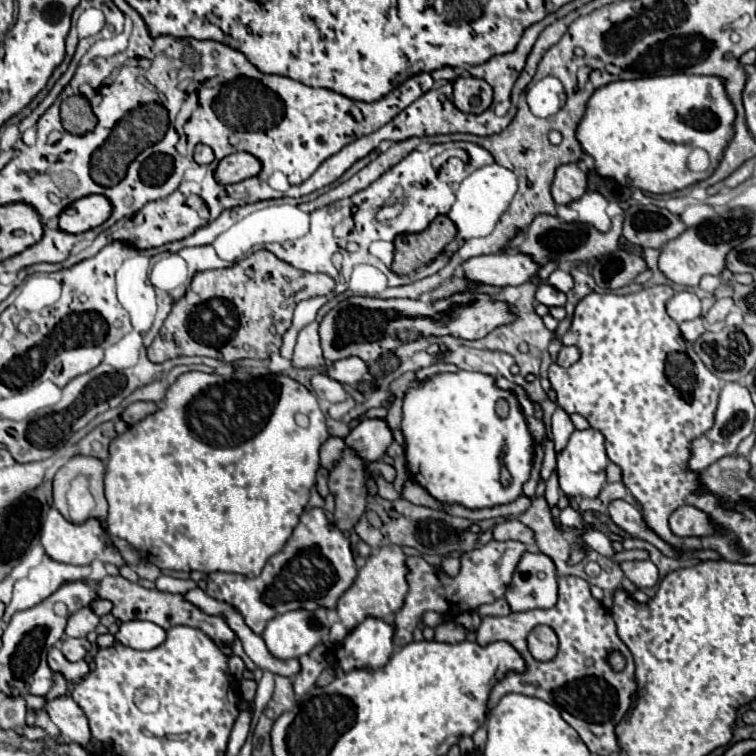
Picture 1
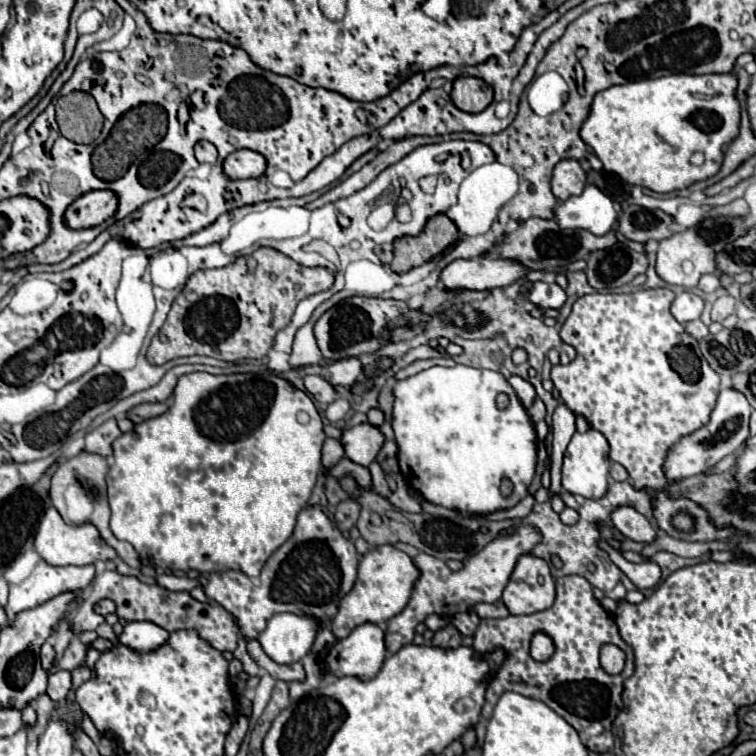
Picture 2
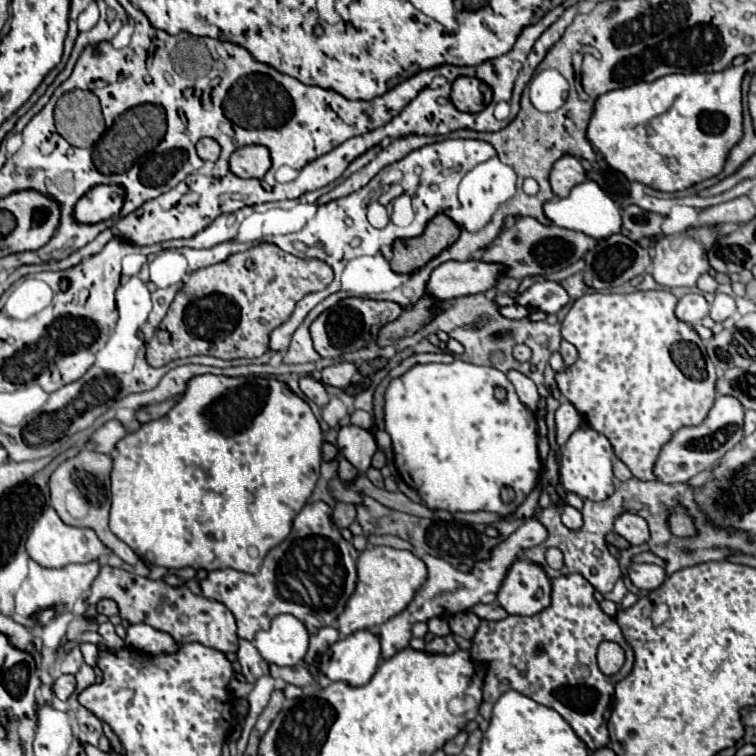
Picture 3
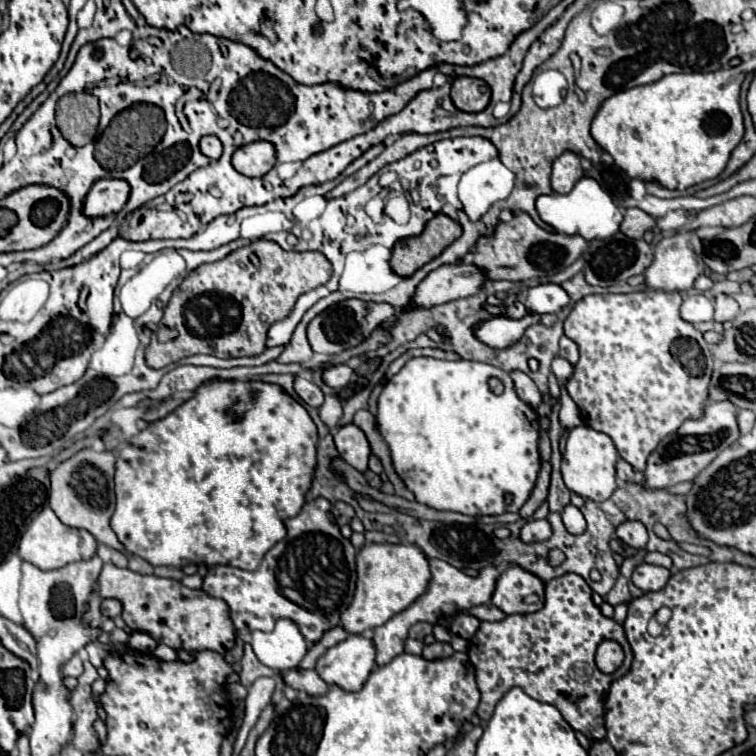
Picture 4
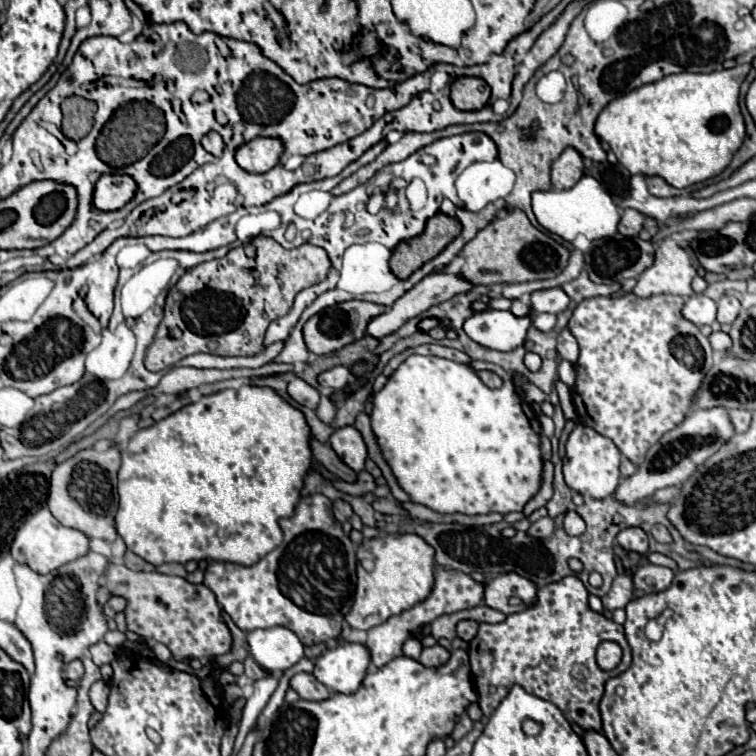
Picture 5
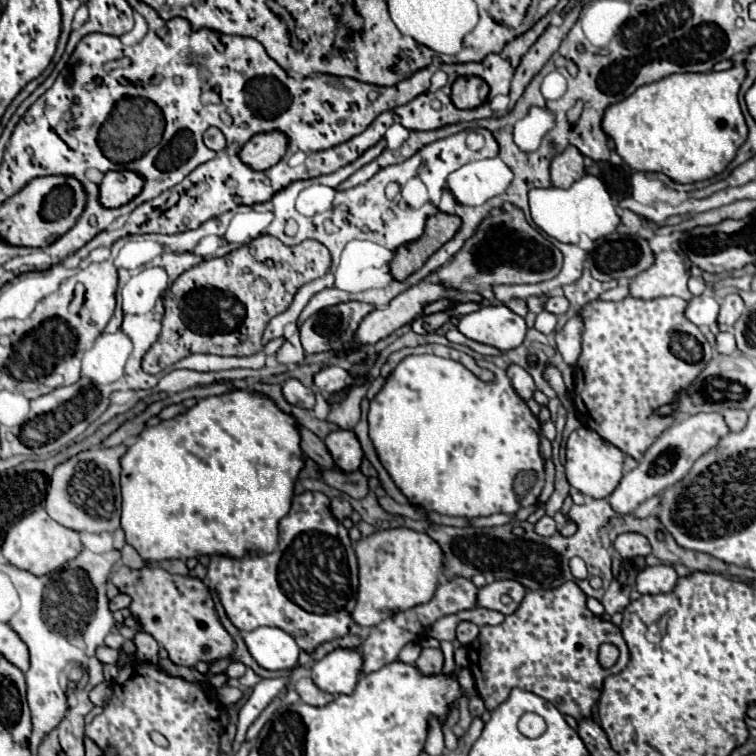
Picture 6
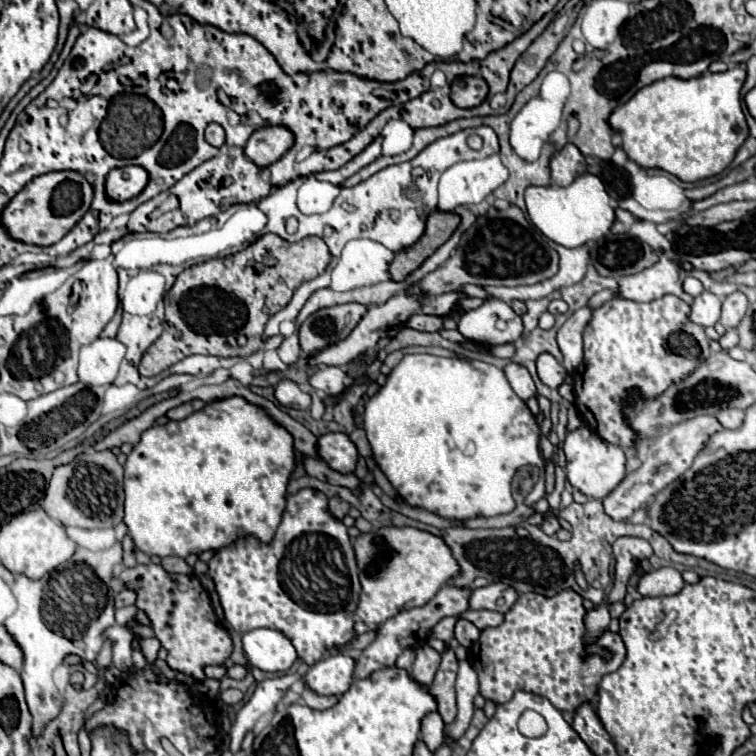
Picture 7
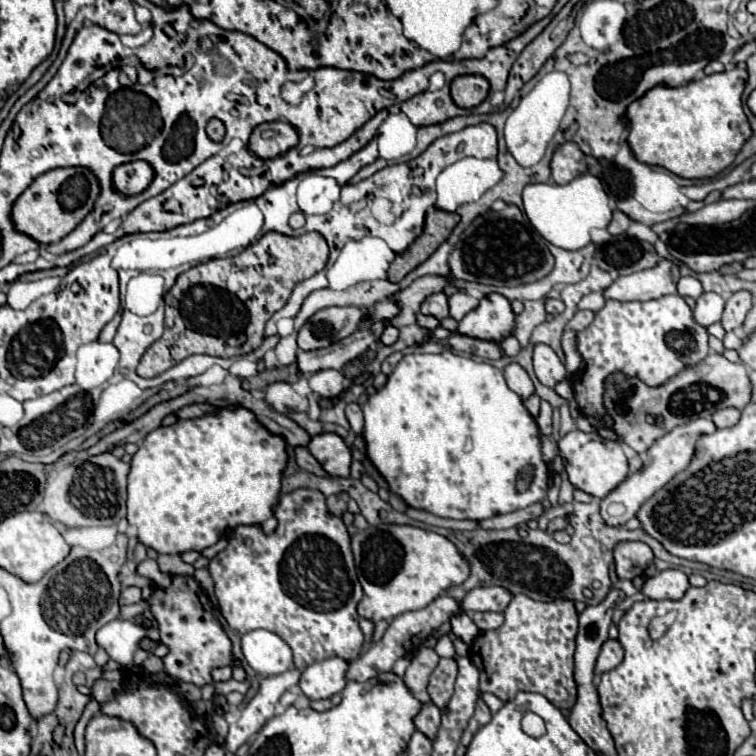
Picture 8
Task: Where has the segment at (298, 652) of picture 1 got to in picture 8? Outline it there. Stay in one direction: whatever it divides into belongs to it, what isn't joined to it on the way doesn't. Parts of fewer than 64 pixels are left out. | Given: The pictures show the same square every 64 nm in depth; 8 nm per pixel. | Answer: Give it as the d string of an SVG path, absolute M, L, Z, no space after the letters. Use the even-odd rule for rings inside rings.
M252 630L244 634L242 652L248 664L262 676L282 674L294 666L290 646L270 630Z

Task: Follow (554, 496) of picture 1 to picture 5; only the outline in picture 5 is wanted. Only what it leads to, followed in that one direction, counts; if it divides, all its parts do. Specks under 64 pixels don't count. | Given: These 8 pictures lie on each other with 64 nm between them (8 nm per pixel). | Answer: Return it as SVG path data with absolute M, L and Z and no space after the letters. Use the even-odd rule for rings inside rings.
M556 380L556 390L558 390L558 396L560 396L560 406L562 406L562 412L566 416L566 420L572 420L576 422L576 410L574 410L574 402L572 402L572 392L566 384L562 384L560 380Z

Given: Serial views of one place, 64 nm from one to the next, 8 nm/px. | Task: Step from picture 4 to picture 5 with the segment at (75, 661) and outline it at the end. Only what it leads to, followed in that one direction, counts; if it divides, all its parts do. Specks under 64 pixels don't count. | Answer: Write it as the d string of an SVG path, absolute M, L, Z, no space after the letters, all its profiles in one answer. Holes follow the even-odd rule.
M74 660L74 662L66 664L66 668L64 668L64 676L70 680L78 680L82 674L84 674L84 666L80 660Z

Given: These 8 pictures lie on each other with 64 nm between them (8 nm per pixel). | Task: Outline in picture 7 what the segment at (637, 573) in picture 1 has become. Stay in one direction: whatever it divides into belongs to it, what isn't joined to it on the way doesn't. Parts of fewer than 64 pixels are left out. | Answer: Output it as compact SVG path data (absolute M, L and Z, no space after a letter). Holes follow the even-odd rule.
M658 568L652 572L646 572L638 582L638 592L642 596L670 596L680 592L684 586L684 580L676 568Z

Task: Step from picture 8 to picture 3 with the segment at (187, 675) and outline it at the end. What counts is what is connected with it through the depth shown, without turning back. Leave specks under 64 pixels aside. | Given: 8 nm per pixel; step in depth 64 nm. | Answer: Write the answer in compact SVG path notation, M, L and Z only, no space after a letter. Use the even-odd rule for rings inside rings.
M102 566L98 578L94 580L90 588L88 602L96 604L104 598L110 598L120 608L120 618L128 624L150 624L156 630L168 632L176 642L200 642L204 646L216 648L224 654L238 650L238 634L236 634L236 622L230 610L222 606L216 600L208 600L204 596L192 594L186 586L172 588L162 580L148 580L142 576L136 576L134 572L126 572L120 568Z

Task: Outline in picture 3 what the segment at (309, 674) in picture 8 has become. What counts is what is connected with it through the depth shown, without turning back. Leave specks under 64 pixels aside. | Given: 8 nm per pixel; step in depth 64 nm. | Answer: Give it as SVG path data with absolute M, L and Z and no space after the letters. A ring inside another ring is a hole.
M356 630L354 634L340 638L334 648L330 646L318 662L320 672L330 680L344 680L352 686L366 684L382 658L380 638L370 630Z

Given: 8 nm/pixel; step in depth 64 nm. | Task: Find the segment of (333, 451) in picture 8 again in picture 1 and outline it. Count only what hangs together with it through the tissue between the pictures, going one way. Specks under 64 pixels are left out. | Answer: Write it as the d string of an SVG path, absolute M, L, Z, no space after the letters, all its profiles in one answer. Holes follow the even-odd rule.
M362 418L344 440L364 460L376 462L394 442L394 432L384 418Z

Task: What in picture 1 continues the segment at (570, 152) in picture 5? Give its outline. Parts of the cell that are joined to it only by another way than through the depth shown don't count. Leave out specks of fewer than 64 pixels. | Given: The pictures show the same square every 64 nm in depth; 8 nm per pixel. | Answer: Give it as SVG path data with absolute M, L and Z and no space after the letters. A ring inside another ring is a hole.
M564 164L556 170L551 186L552 198L556 204L570 204L574 198L582 198L586 192L586 174L576 164Z

